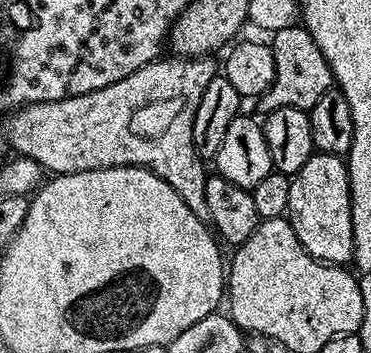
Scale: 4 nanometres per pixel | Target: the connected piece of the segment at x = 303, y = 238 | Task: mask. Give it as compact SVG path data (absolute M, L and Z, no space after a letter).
M315 153L300 170L292 176L288 189L288 209L286 215L292 229L296 229L296 237L300 237L300 245L308 249L313 259L322 263L346 265L354 258L354 238L352 237L352 205L350 204L350 174L346 168L346 160L340 155L323 155Z

